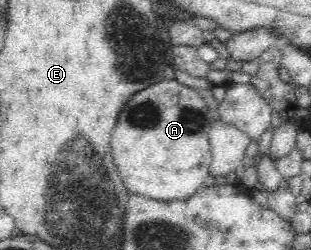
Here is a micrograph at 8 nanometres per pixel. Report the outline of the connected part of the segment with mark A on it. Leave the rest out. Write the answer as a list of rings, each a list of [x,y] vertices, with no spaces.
[[[175,79],[159,80],[142,88],[139,92],[133,92],[133,94],[129,96],[129,101],[126,101],[126,104],[121,106],[121,114],[118,115],[110,141],[114,164],[117,166],[117,171],[119,172],[119,176],[121,176],[121,180],[123,180],[125,186],[129,188],[129,192],[141,194],[143,197],[154,198],[155,200],[185,200],[185,198],[191,197],[199,188],[202,188],[205,178],[208,177],[210,173],[212,149],[210,141],[208,140],[208,133],[216,118],[217,114],[209,109],[209,106],[205,104],[204,99],[195,89],[179,83]]]

